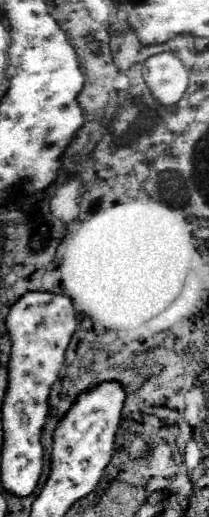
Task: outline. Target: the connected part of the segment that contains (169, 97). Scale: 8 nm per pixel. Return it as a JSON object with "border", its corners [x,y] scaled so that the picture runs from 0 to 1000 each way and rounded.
{"border":[[[746,104],[689,120],[689,155],[737,190],[823,209],[900,170],[900,135],[833,104]]]}

